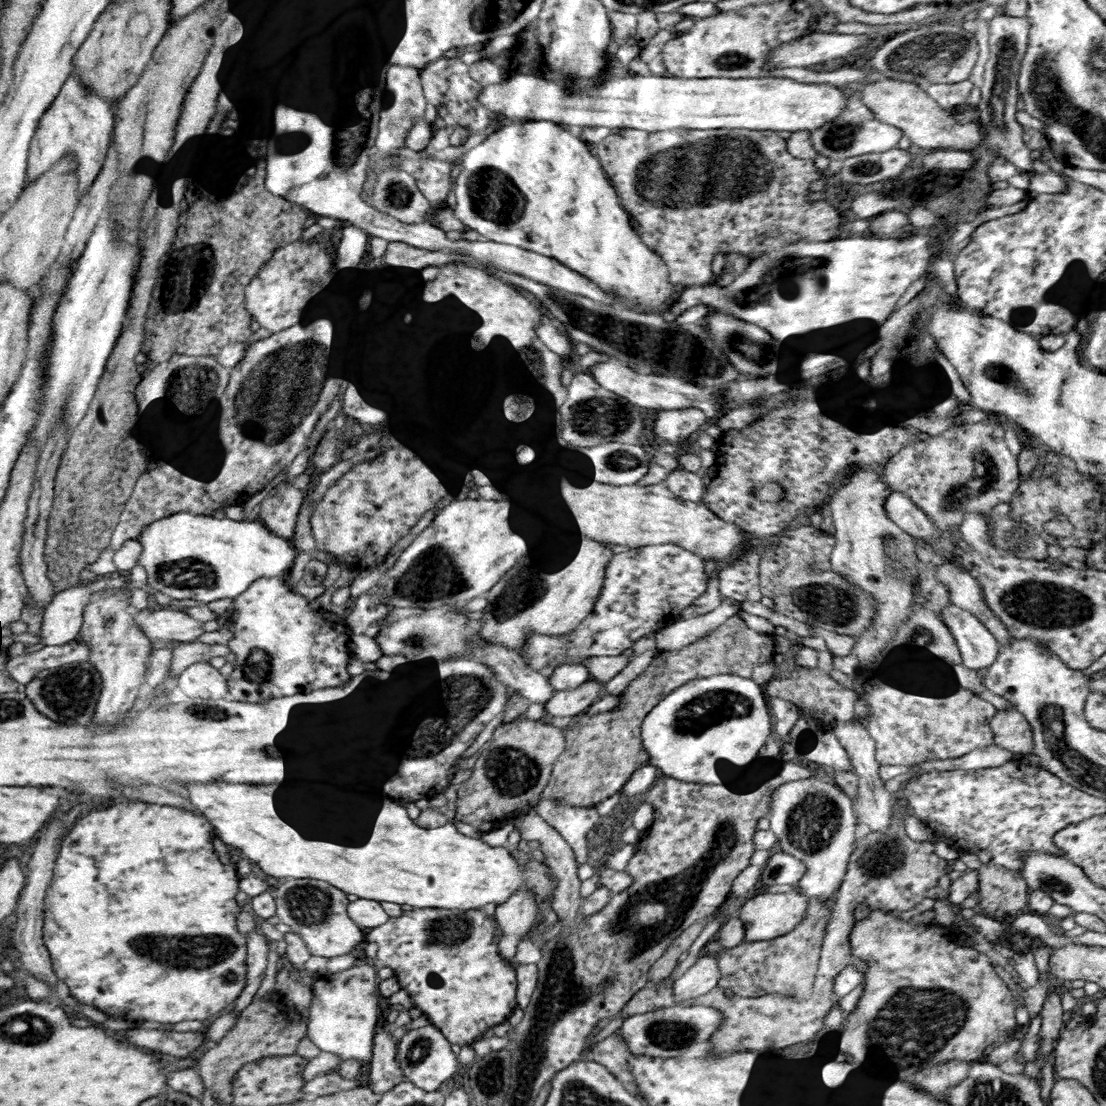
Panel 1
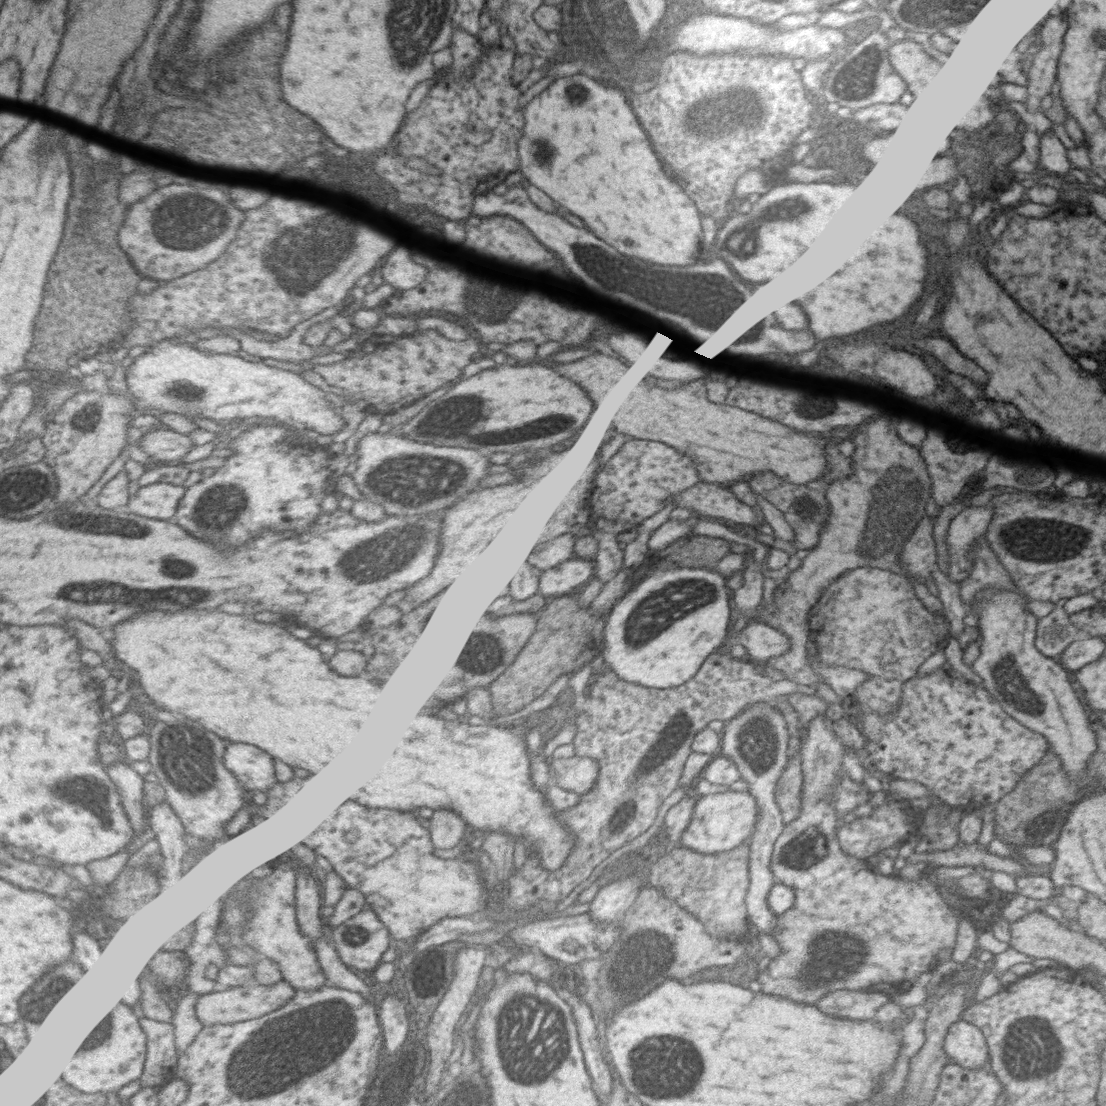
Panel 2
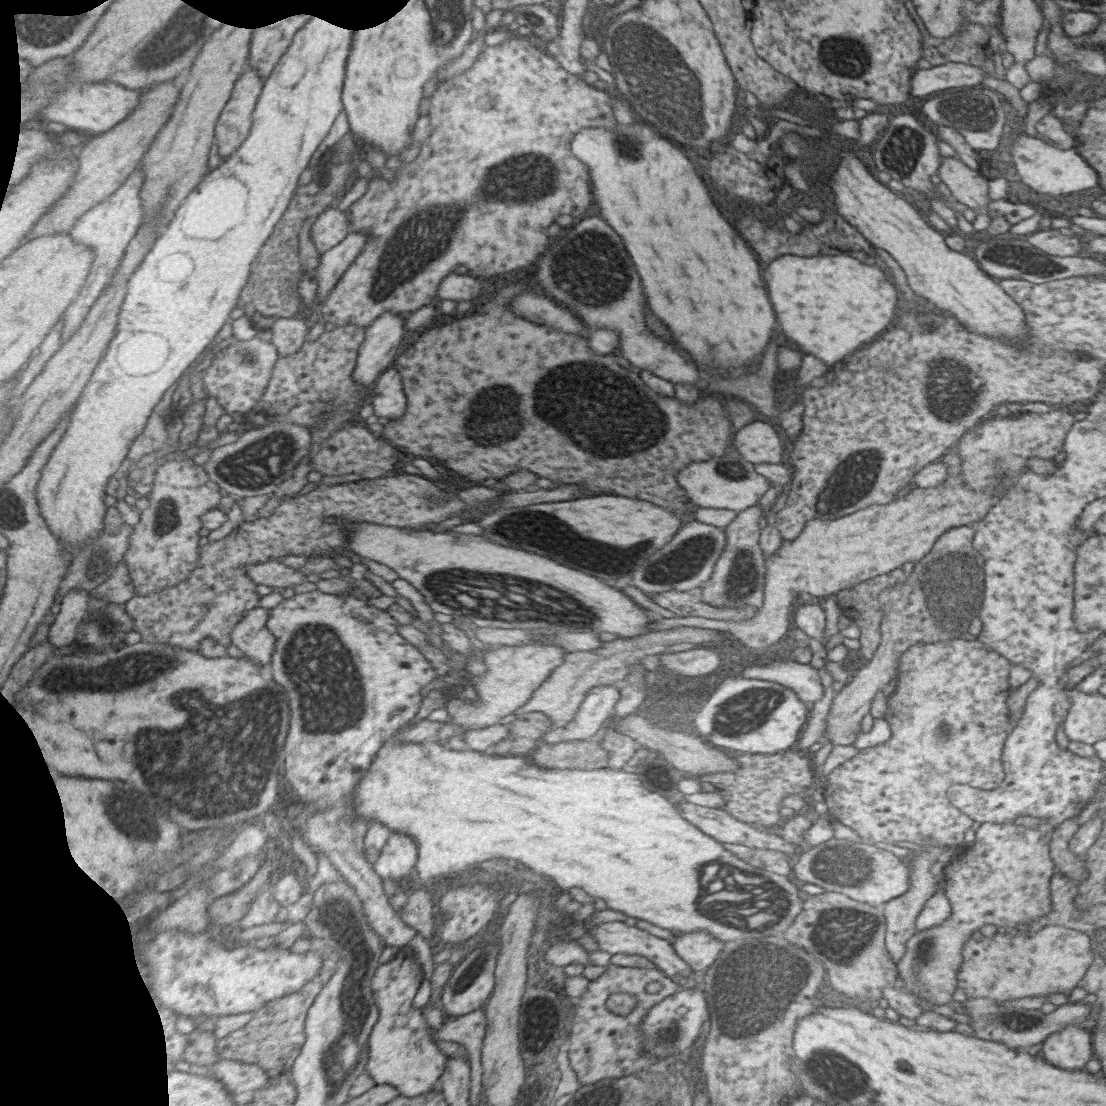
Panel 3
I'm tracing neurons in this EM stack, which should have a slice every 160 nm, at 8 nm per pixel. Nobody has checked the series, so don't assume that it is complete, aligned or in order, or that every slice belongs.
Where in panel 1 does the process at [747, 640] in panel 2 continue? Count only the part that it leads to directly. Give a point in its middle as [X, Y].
[825, 749]

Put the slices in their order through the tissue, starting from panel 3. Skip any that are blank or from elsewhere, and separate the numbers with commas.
3, 2, 1

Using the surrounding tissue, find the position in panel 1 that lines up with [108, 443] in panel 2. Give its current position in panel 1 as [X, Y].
[140, 630]

